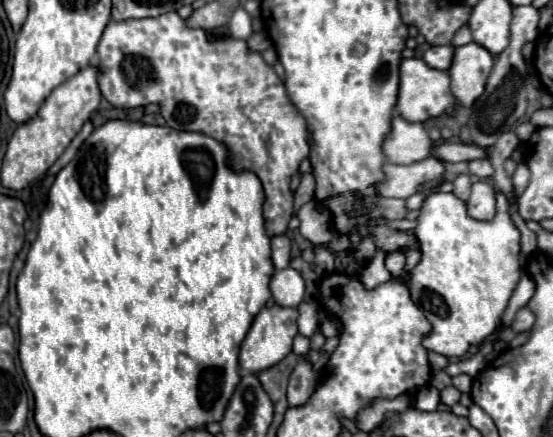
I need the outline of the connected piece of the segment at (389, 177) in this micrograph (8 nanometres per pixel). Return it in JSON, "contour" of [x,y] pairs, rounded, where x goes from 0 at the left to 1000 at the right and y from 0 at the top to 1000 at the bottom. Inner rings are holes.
{"contour":[[[774,359],[759,373],[709,378],[694,373],[694,414],[680,419],[680,446],[687,451],[723,451],[734,455],[752,442],[752,428],[803,400],[803,373]]]}

